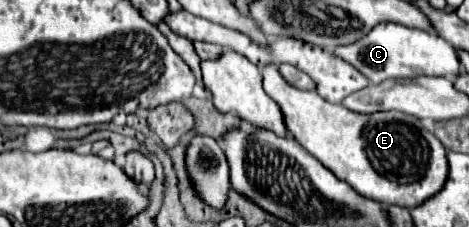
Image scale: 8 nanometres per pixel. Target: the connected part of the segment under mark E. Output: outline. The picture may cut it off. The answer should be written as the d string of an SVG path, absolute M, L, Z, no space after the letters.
M266 64L262 76L264 90L280 106L288 132L362 196L414 208L442 190L448 178L446 150L416 116L404 112L358 114L342 104L330 104L318 92L304 92L288 84L276 64Z

